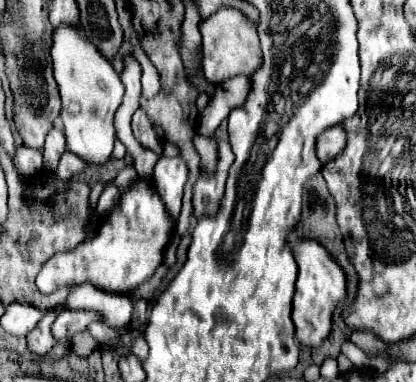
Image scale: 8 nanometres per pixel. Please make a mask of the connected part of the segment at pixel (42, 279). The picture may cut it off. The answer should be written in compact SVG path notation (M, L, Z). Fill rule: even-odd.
M140 179L134 187L120 199L118 207L110 217L100 223L96 233L88 237L86 243L78 245L68 253L56 253L36 277L36 287L42 293L54 293L66 285L78 285L90 281L94 287L124 295L134 291L142 281L150 279L156 267L162 263L164 249L172 235L172 221L166 217L164 205L148 179Z

